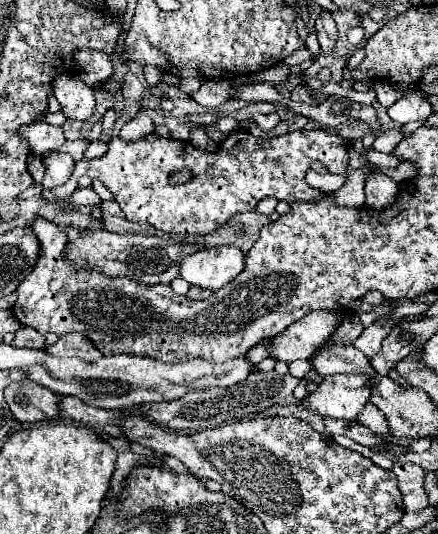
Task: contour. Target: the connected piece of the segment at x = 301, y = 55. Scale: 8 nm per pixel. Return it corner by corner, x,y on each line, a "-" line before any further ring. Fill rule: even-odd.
307,48
293,52
289,58
285,58
285,62
283,62
283,64
285,64
285,66
289,66
289,68
293,68
293,66
297,66
297,64
305,62
305,60
313,60
313,56
311,56
311,52
309,52

